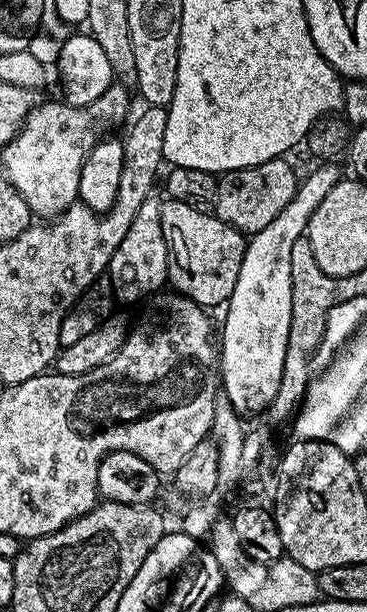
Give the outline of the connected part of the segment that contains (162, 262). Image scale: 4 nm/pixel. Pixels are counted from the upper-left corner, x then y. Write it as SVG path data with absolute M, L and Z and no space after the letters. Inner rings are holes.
M157 195L143 199L131 228L127 230L127 235L123 235L123 243L119 243L115 255L111 255L107 276L113 284L113 296L118 302L144 302L162 288L161 284L166 284L169 276L169 252L163 239L161 202L162 198Z

